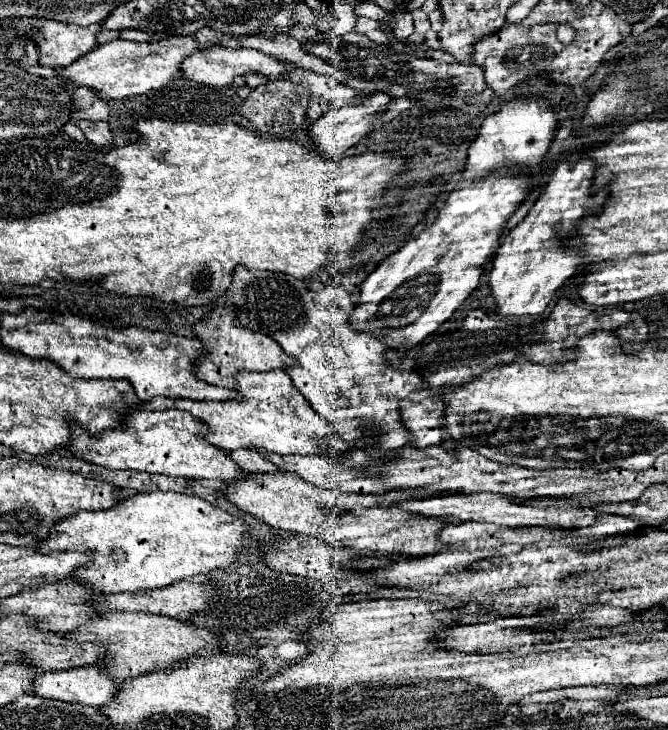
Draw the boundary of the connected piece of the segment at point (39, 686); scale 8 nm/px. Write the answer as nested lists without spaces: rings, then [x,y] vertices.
[[[100,666],[40,672],[32,680],[30,694],[86,706],[104,706],[118,692],[116,682]]]

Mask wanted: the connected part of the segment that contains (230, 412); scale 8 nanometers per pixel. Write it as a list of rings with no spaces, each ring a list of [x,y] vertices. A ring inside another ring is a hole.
[[[284,370],[272,372],[240,372],[236,376],[234,390],[242,400],[172,400],[172,398],[152,398],[140,402],[138,410],[168,410],[178,408],[194,414],[198,422],[208,426],[206,440],[222,450],[236,450],[246,446],[260,446],[276,454],[322,454],[316,444],[318,438],[330,434],[330,424],[314,412],[308,400],[294,388],[292,378]]]

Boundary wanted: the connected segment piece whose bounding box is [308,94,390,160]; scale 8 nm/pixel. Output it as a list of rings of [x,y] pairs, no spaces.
[[[372,94],[372,96],[366,96],[364,104],[360,106],[344,106],[344,108],[338,108],[338,110],[330,110],[326,114],[322,114],[312,126],[310,126],[310,140],[316,144],[318,152],[324,154],[326,158],[330,160],[338,160],[344,156],[344,152],[354,146],[370,128],[372,128],[372,122],[376,118],[382,116],[382,110],[386,108],[388,104],[388,94]]]

